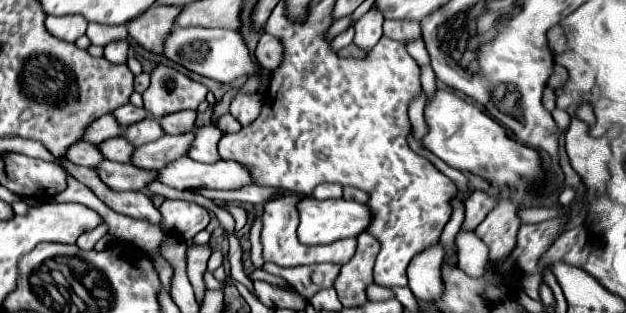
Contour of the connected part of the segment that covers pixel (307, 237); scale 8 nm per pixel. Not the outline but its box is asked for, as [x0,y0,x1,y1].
[297,197,371,245]

